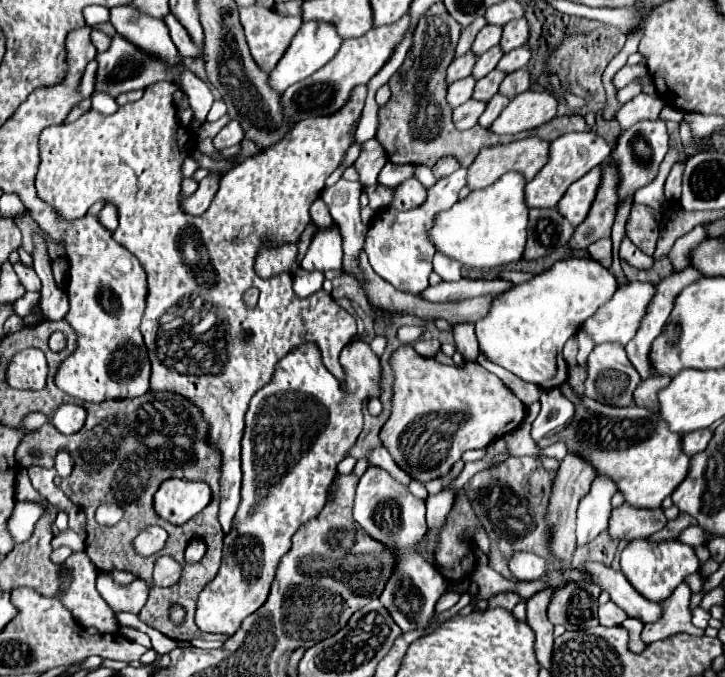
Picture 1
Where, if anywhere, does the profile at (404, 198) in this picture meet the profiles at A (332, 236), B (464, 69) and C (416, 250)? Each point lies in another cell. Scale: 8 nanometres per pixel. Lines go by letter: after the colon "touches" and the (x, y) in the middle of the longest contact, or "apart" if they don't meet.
A: apart
B: apart
C: touches (412, 207)

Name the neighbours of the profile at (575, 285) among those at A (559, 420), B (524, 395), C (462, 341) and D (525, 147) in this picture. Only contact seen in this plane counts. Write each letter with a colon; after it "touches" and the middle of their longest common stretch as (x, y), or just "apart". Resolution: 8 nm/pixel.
A: touches (549, 390)
B: touches (509, 371)
C: touches (476, 337)
D: apart

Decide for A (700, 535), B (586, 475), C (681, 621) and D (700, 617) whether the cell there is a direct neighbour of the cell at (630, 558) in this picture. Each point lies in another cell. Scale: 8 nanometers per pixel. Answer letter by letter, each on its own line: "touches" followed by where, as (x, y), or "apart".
A: touches (686, 543)
B: apart
C: touches (672, 593)
D: apart

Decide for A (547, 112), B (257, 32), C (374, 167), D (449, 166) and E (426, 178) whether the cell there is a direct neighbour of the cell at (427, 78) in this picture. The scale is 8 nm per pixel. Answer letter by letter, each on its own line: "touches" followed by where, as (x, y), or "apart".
A: touches (522, 131)
B: apart
C: touches (382, 147)
D: touches (448, 155)
E: touches (423, 165)

